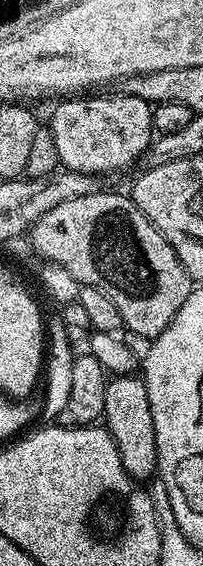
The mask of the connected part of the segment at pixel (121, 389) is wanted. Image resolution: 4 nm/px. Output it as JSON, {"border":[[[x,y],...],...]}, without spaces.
{"border":[[[133,373],[110,378],[105,385],[103,405],[103,423],[119,449],[119,461],[123,461],[123,469],[127,469],[135,481],[152,480],[157,475],[157,442],[155,421],[151,417],[151,401],[147,397],[144,378]]]}

